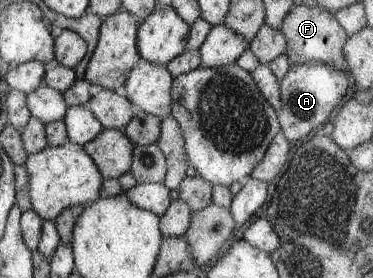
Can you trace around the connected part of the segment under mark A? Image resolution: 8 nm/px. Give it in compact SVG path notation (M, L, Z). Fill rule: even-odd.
M310 62L304 63L303 65L291 65L290 70L284 75L284 78L281 78L279 80L279 85L281 92L282 108L280 108L280 110L277 112L277 119L281 124L281 131L285 134L285 137L290 142L298 142L298 140L302 140L304 136L308 136L308 134L310 134L310 132L314 130L316 126L320 126L320 124L326 124L328 121L332 120L332 116L335 114L334 108L338 108L338 104L344 104L344 102L349 97L346 92L348 92L348 86L352 86L352 79L350 78L348 72L338 70L332 65L327 65L320 62Z

